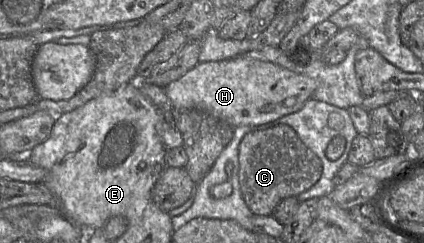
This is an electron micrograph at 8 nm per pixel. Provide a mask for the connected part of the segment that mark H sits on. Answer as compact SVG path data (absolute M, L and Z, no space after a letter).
M246 57L199 62L165 88L173 108L196 109L225 121L234 128L259 126L299 111L317 87L314 79L281 66Z

